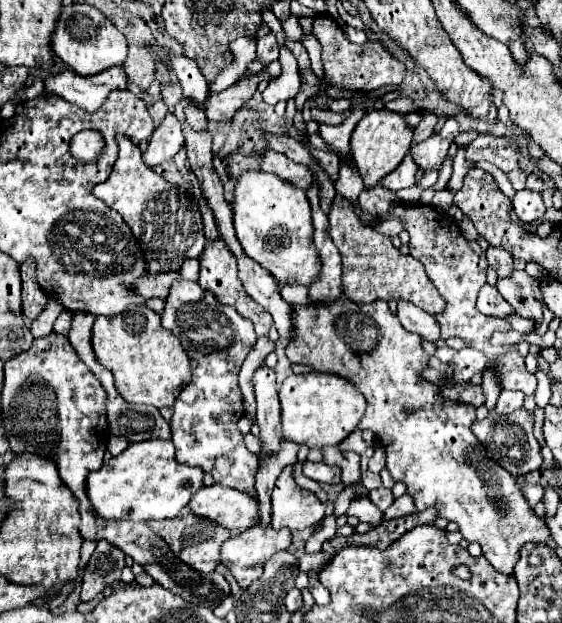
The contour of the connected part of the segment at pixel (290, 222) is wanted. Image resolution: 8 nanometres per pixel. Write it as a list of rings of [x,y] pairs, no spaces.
[[[244,171],[234,185],[234,227],[248,257],[268,269],[278,283],[310,285],[318,275],[318,251],[312,243],[312,217],[306,191],[264,171]]]

